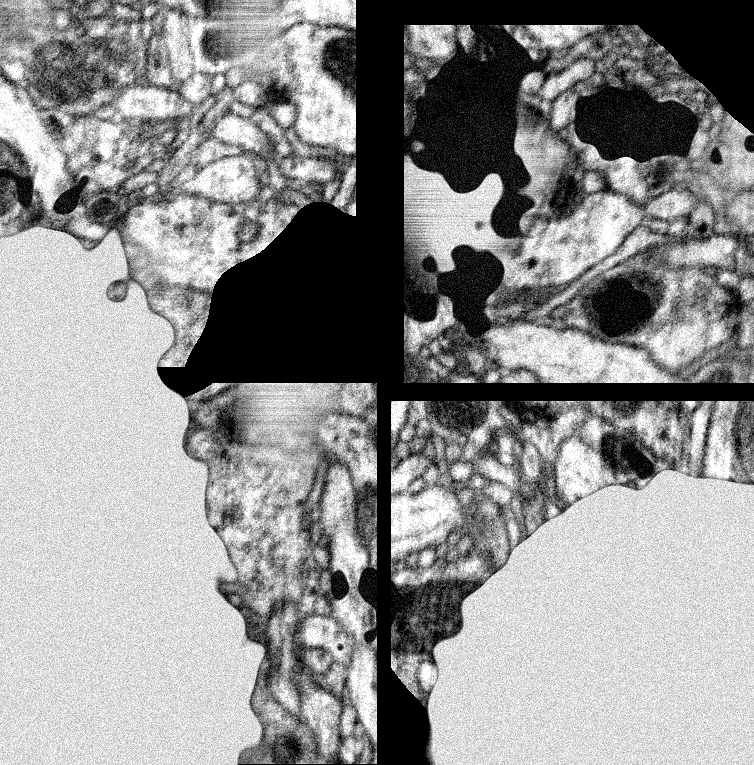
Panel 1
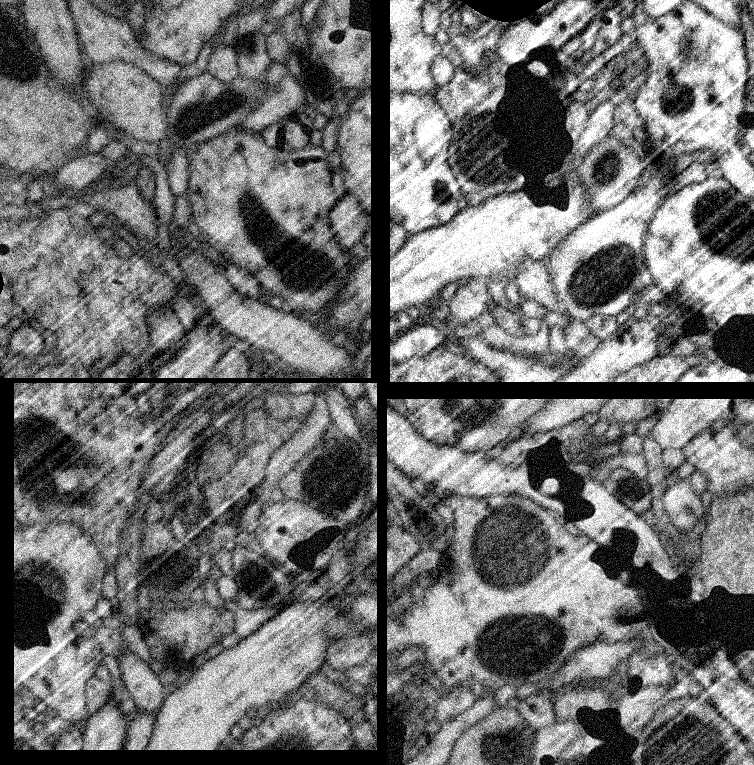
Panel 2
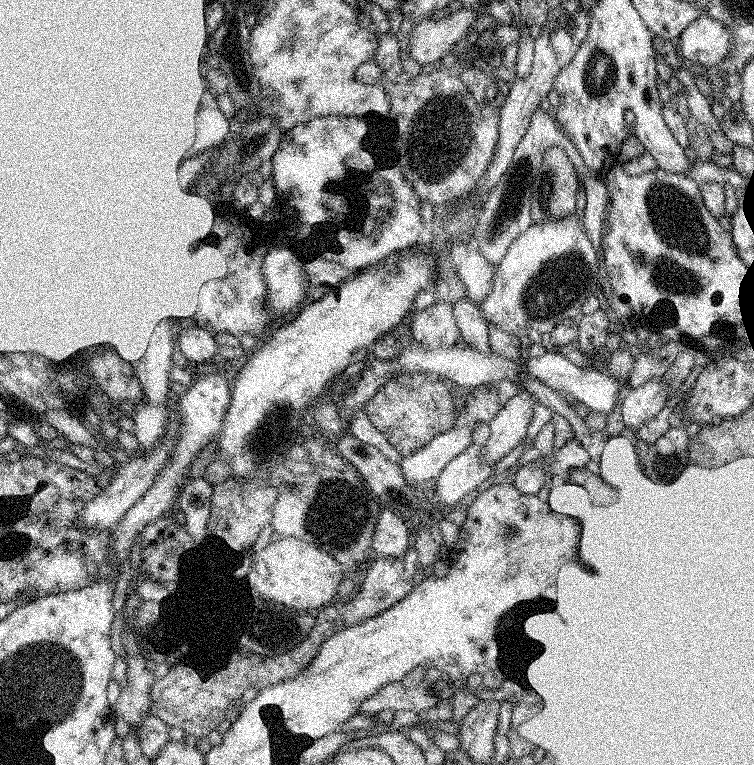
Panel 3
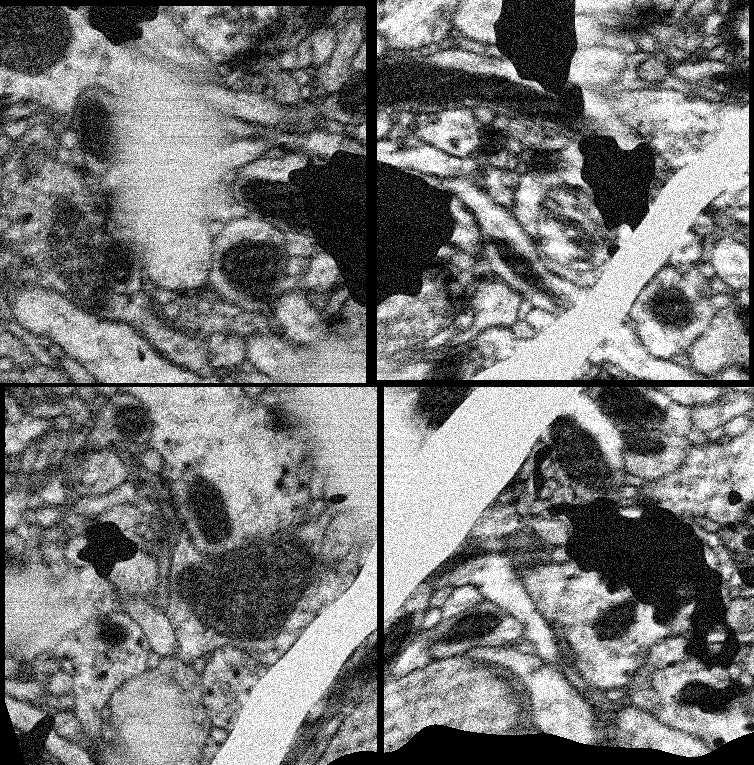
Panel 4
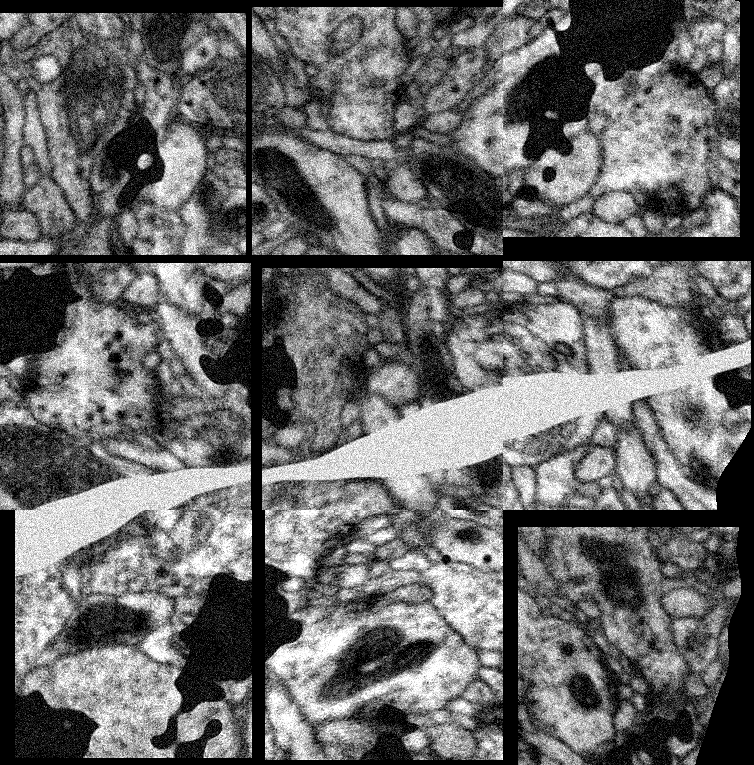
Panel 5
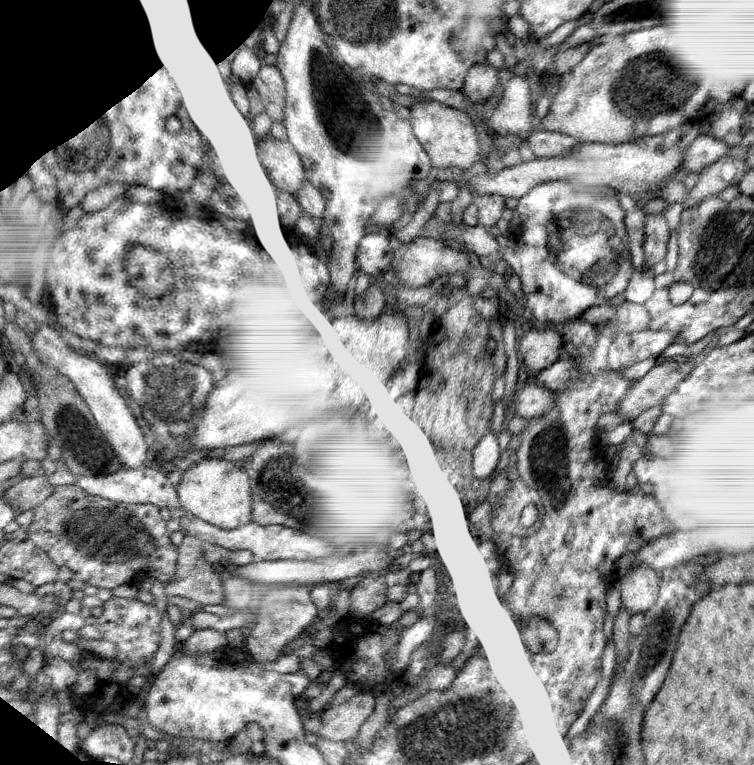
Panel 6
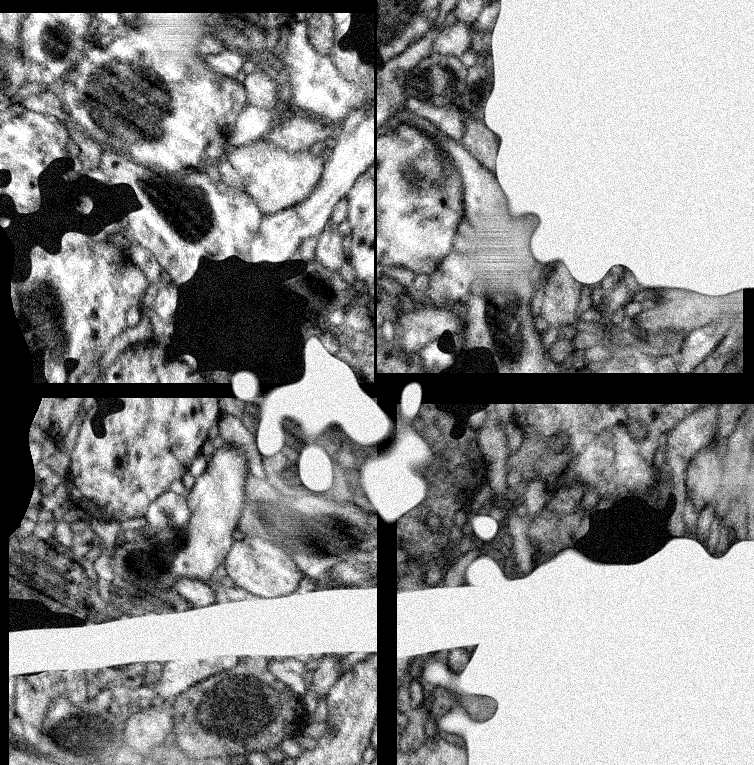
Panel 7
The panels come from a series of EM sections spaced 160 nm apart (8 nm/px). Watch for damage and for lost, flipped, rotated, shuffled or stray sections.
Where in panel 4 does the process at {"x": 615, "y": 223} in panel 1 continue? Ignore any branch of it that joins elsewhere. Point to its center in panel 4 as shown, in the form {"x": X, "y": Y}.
{"x": 572, "y": 219}

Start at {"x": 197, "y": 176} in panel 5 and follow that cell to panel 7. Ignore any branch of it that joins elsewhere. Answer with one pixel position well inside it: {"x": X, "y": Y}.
{"x": 260, "y": 567}

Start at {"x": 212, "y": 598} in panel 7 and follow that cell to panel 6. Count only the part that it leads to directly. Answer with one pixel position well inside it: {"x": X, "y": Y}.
{"x": 112, "y": 412}

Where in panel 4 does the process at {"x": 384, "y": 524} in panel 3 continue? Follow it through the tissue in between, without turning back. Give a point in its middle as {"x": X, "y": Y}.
{"x": 224, "y": 350}

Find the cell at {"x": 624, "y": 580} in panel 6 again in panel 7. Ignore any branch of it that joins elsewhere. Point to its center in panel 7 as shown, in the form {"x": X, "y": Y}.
{"x": 703, "y": 479}

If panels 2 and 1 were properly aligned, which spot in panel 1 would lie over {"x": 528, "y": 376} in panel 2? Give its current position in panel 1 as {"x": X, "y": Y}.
{"x": 103, "y": 85}

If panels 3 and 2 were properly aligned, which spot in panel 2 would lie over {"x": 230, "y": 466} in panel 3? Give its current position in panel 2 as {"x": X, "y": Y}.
{"x": 241, "y": 404}

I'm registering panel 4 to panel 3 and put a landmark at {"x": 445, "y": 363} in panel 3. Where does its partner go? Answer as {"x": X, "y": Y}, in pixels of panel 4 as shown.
{"x": 464, "y": 332}

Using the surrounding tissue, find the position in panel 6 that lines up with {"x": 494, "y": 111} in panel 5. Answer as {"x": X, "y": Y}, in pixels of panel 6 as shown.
{"x": 319, "y": 145}

